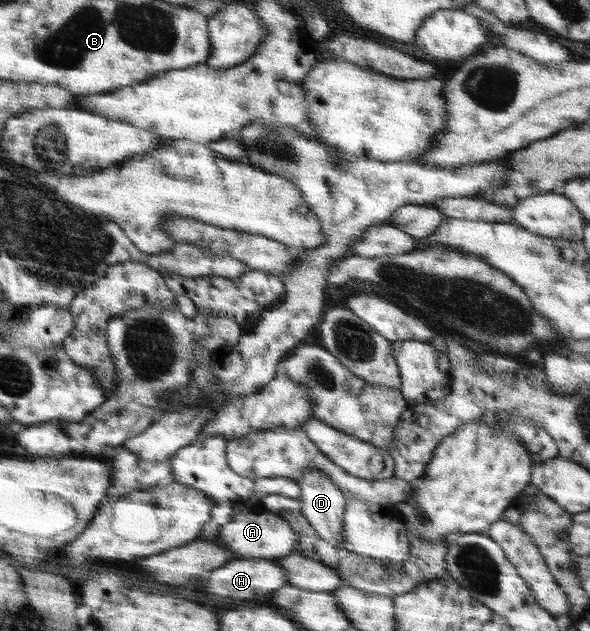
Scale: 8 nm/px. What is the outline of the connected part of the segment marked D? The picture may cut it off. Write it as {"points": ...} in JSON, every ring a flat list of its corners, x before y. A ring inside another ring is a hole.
{"points":[[306,470,298,478,300,514,321,539,343,546,342,523,346,499,324,472]]}

